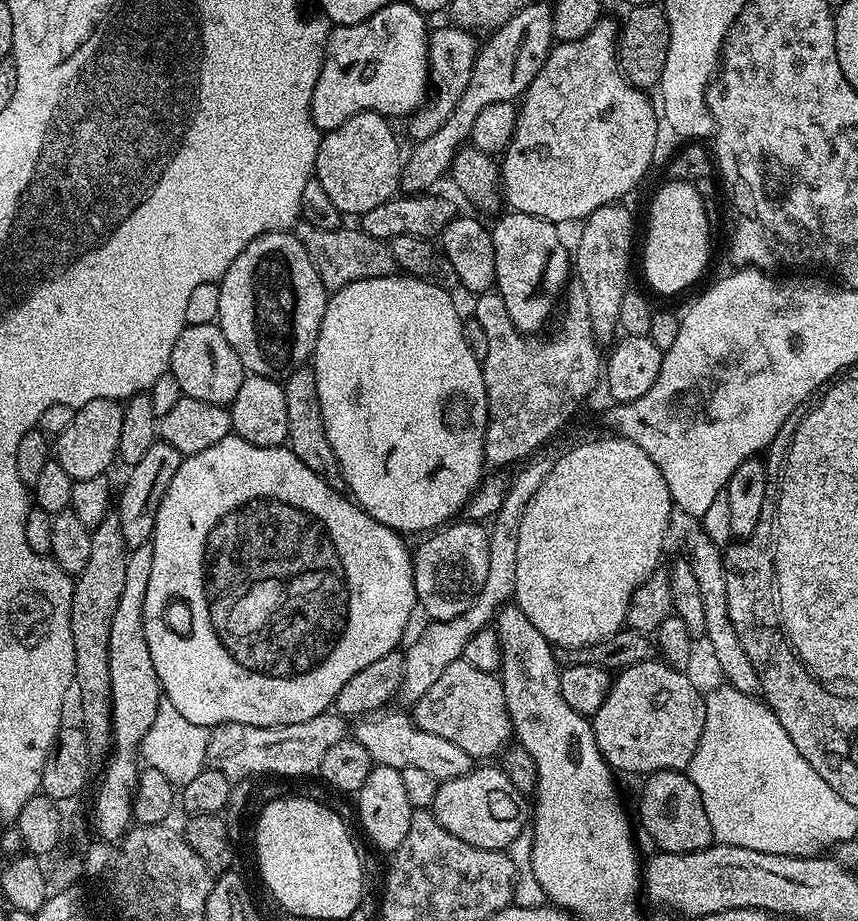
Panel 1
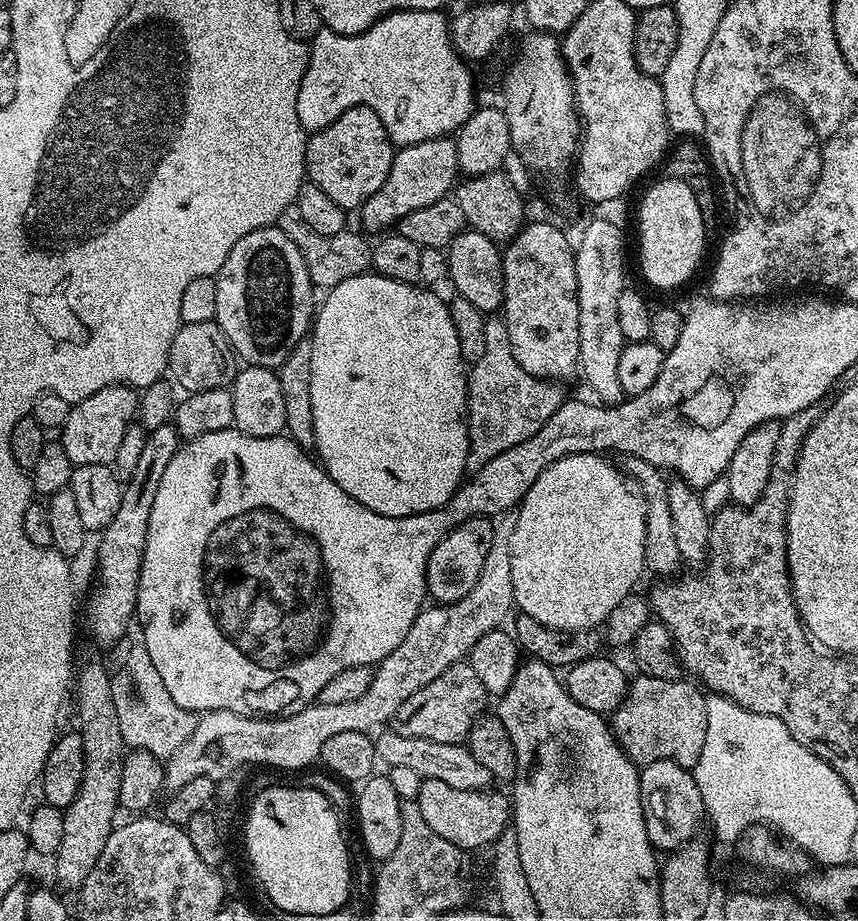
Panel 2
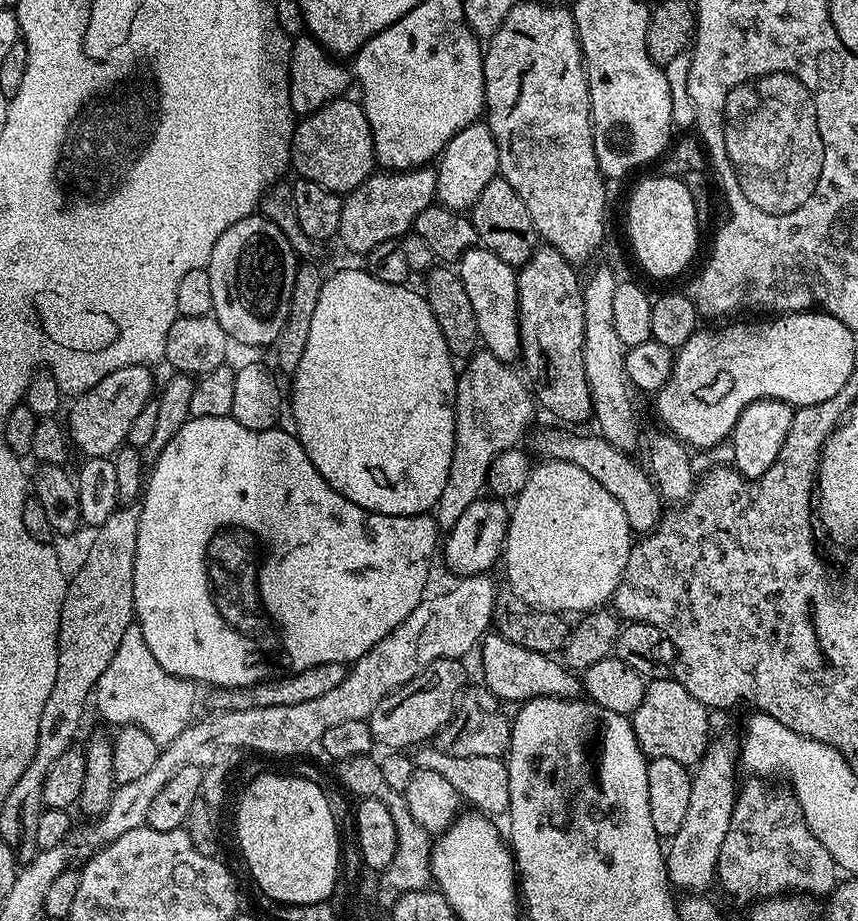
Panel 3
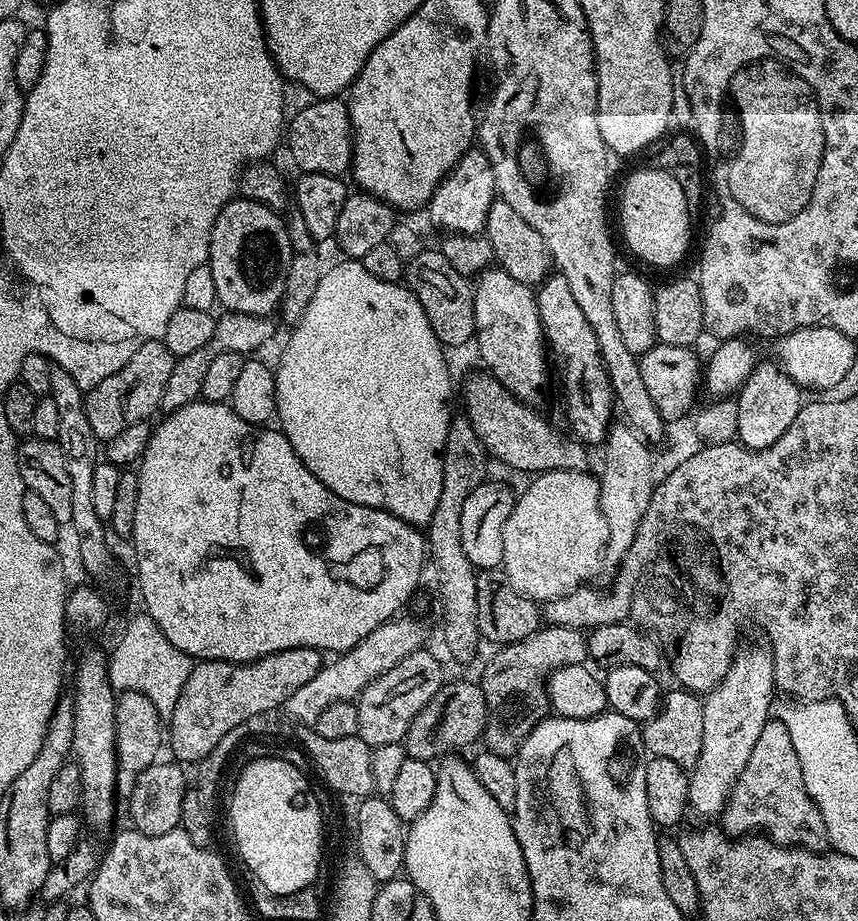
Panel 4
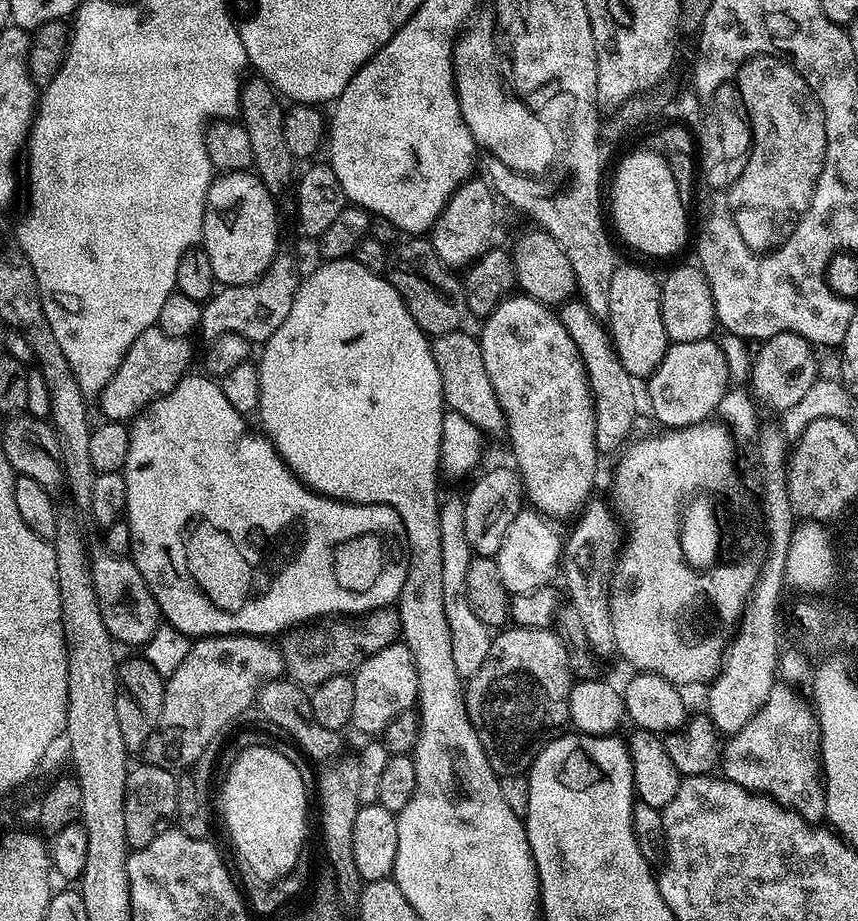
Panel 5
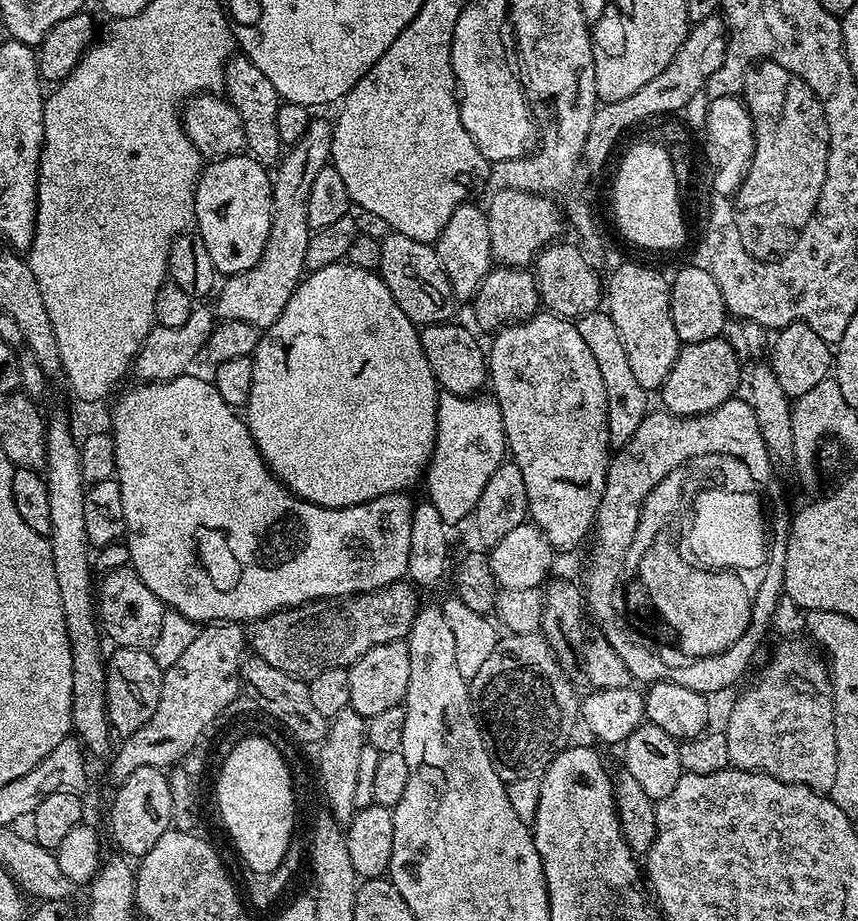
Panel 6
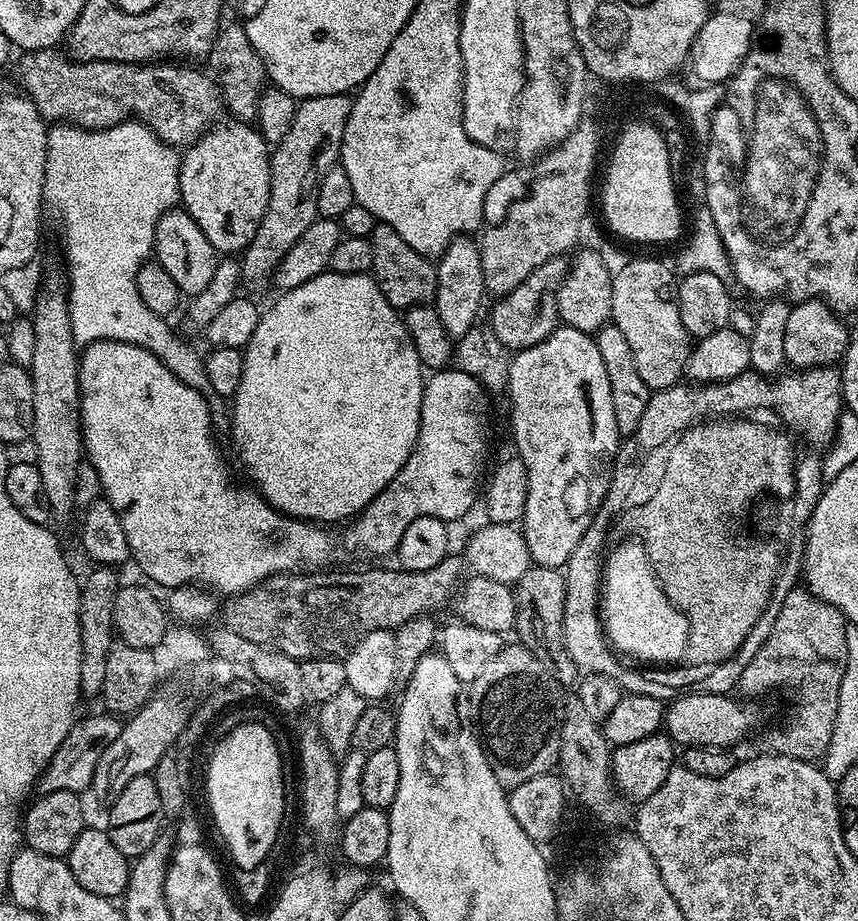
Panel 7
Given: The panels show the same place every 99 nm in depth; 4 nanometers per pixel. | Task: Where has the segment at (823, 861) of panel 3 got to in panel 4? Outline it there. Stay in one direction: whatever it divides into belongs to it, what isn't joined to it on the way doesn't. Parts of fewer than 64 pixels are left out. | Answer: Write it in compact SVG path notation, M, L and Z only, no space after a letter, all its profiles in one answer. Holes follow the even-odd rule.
M770 719L759 735L745 769L738 774L736 784L728 795L723 820L723 831L732 838L762 830L763 835L781 846L795 846L821 854L829 851L826 822L822 822L822 814L814 798L810 798L806 782L802 782L802 766L798 762L794 742L790 742L788 725L783 719Z

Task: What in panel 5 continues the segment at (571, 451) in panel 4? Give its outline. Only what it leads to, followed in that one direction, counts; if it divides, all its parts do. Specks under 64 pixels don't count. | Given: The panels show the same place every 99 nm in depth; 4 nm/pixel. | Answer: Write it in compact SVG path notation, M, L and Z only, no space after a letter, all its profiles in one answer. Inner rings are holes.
M461 330L435 337L431 341L431 346L434 362L438 366L438 374L442 378L445 405L451 411L462 414L462 418L466 418L466 422L474 425L485 437L491 438L491 436L498 435L499 432L501 435L506 428L506 419L502 406L498 402L498 394L494 394L494 386L490 386L490 374L486 374L486 362L482 362L479 339L473 333L471 336L468 330Z

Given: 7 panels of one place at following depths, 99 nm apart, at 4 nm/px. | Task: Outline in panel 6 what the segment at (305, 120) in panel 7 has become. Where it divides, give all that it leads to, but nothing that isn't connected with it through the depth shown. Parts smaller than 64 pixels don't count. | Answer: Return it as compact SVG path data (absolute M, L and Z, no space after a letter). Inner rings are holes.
M312 118L306 126L306 134L302 134L300 141L281 155L272 176L272 221L270 238L266 238L266 250L262 250L262 258L258 258L250 270L227 277L219 285L214 296L214 312L220 320L250 322L250 326L263 330L278 322L278 314L286 310L286 302L290 302L306 272L304 259L310 235L306 202L310 196L310 186L318 170L329 163L331 150L332 124Z

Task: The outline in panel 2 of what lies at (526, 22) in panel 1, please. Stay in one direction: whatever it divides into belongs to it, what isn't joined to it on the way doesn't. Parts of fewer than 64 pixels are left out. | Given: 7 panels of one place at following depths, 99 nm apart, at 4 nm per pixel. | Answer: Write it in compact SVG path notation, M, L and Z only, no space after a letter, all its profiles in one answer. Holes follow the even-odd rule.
M439 136L400 148L392 157L386 182L382 182L382 186L378 186L378 190L374 190L374 194L370 194L370 198L366 198L366 202L360 205L360 220L372 232L379 233L381 230L391 229L388 227L391 224L392 227L399 225L400 220L406 218L406 214L414 214L414 210L434 206L434 202L445 199L453 191L459 172L460 163L455 139Z

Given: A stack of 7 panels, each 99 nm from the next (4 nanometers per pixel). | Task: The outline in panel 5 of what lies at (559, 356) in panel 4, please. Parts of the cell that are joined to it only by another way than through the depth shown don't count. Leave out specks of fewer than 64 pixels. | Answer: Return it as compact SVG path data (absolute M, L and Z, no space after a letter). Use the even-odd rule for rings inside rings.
M569 298L559 305L558 315L566 334L574 342L580 360L584 364L584 375L588 381L588 390L592 398L594 422L594 442L597 453L612 452L628 436L632 423L636 420L636 388L633 377L616 357L610 337L605 327L593 315L584 301Z

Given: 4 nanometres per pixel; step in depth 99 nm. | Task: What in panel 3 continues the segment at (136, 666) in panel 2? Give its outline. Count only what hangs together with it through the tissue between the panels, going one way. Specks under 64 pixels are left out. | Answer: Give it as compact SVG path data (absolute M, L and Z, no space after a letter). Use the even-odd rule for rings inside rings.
M132 623L126 628L105 674L96 683L94 708L115 726L138 725L156 744L164 747L193 723L196 691L195 681L172 675L160 666L142 638L140 626Z

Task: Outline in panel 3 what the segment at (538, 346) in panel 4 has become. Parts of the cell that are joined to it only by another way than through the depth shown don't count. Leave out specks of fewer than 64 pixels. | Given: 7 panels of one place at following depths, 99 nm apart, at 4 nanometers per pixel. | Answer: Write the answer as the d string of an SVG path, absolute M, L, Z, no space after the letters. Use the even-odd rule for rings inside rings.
M483 246L464 252L458 261L460 281L466 286L470 306L474 306L474 318L478 318L481 345L505 362L515 361L520 356L520 307L516 297L516 274L515 267Z

